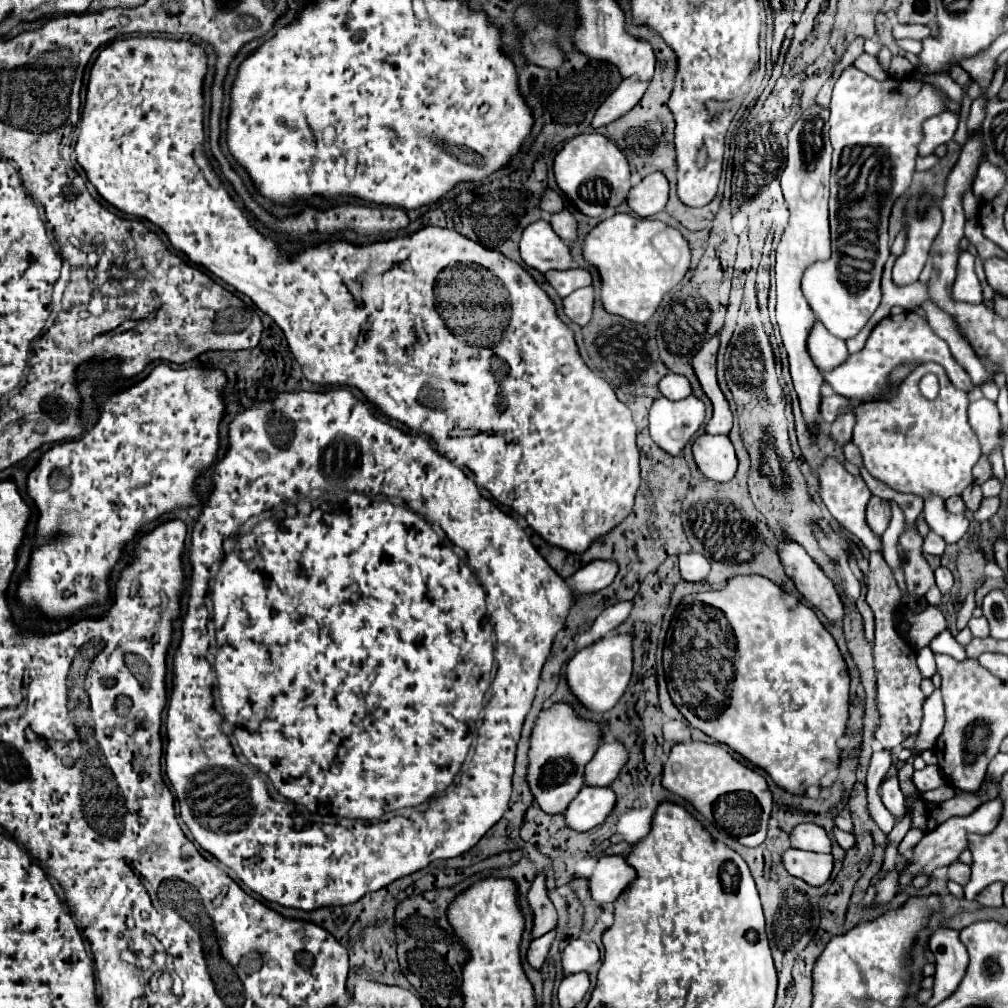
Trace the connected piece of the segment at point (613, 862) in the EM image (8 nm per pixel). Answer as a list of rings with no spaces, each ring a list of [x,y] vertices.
[[[602,856],[590,876],[590,894],[598,904],[614,902],[636,880],[634,868],[624,856]]]

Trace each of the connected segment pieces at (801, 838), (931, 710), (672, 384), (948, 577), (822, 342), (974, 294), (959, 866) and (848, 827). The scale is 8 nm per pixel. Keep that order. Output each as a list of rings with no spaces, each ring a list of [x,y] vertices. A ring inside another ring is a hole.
[[[798,824],[790,834],[792,846],[798,850],[810,850],[810,852],[830,852],[832,842],[824,828],[816,824]]]
[[[936,688],[924,702],[924,718],[922,718],[922,728],[918,732],[918,738],[916,738],[914,752],[930,750],[936,738],[940,736],[942,728],[944,728],[944,702],[942,702],[940,690]]]
[[[672,372],[660,380],[660,392],[670,400],[682,400],[682,398],[692,396],[690,382],[684,380],[684,376],[678,376]]]
[[[940,566],[940,568],[936,568],[934,574],[936,574],[936,586],[940,588],[940,592],[942,592],[942,594],[948,594],[950,588],[954,586],[954,576],[952,576],[952,572],[950,572],[948,568]]]
[[[816,322],[808,336],[808,352],[814,364],[820,372],[830,372],[838,364],[846,362],[848,348],[844,340],[838,340],[836,336],[830,336],[826,328],[822,328],[822,322]]]
[[[960,256],[956,280],[952,284],[952,300],[954,302],[968,302],[968,304],[980,304],[982,302],[982,286],[974,272],[974,256]]]
[[[960,860],[952,862],[948,866],[948,878],[960,886],[966,886],[968,880],[970,880],[970,866],[968,864],[962,864]]]
[[[842,810],[838,816],[836,816],[836,826],[844,832],[854,832],[854,824],[852,824],[852,818],[850,818],[850,810]]]

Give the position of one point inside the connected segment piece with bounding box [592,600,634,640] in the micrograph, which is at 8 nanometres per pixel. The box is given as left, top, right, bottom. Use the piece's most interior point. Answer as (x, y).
(613, 616)

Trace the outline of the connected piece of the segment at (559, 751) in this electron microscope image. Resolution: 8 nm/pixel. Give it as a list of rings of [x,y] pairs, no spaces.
[[[556,702],[550,708],[544,708],[532,730],[530,752],[528,752],[528,784],[540,808],[548,814],[562,814],[568,804],[576,798],[584,786],[582,772],[584,766],[592,760],[602,738],[600,724],[582,718],[572,704]]]

